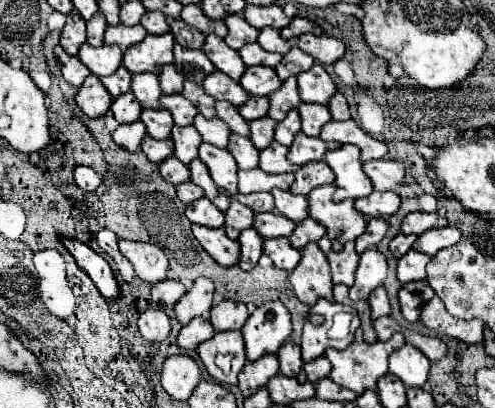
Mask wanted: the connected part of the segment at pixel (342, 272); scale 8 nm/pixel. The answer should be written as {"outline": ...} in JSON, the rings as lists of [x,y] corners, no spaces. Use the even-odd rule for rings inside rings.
{"outline":[[[323,237],[319,241],[319,249],[325,253],[325,257],[331,265],[333,283],[345,283],[347,287],[351,287],[353,281],[355,281],[355,269],[357,269],[357,263],[359,263],[359,253],[355,251],[355,243],[349,241],[349,243],[345,243],[341,253],[335,253],[331,249],[329,239]]]}

